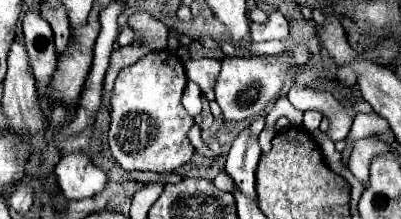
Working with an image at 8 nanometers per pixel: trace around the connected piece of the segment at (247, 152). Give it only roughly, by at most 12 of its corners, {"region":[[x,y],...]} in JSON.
{"region":[[244,128],[232,142],[226,172],[256,198],[258,138]]}

